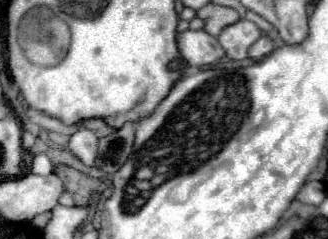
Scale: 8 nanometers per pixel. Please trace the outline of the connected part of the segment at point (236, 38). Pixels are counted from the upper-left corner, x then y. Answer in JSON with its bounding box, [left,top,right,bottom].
[219,20,261,60]

